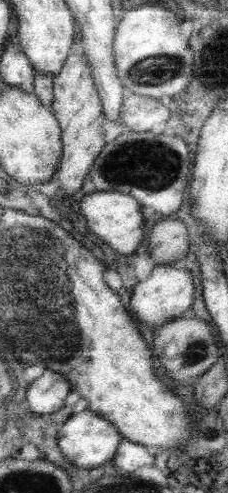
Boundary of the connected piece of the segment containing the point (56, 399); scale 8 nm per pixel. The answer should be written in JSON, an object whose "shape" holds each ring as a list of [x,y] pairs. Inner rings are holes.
{"shape":[[[45,370],[27,389],[28,409],[39,415],[51,414],[64,407],[65,397],[70,393],[69,382],[63,376]]]}

